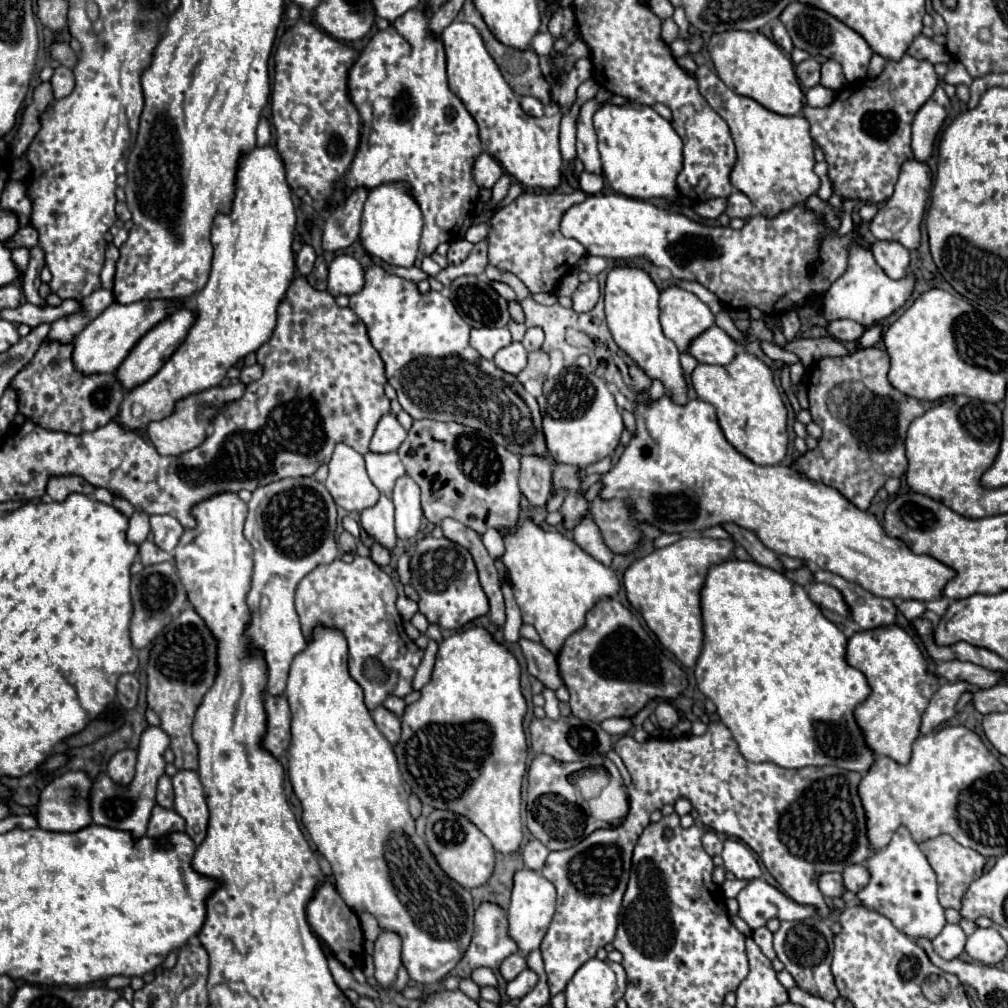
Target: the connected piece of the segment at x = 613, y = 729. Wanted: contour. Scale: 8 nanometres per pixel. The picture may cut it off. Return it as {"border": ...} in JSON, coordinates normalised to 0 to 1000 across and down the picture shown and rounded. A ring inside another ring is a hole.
{"border":[[[604,712],[604,714],[600,714],[600,716],[596,718],[596,722],[598,722],[600,726],[604,726],[604,728],[614,728],[614,730],[618,730],[618,728],[622,728],[622,726],[628,722],[628,718],[626,718],[626,714],[620,714],[620,712]]]}

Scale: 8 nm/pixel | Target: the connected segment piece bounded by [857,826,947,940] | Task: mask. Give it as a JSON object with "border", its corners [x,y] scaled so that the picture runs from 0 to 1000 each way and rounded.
{"border":[[[892,819],[886,833],[876,843],[872,843],[864,853],[860,853],[858,859],[864,865],[864,873],[850,887],[856,899],[880,909],[890,923],[894,923],[906,933],[914,929],[926,933],[934,925],[934,921],[939,915],[936,907],[938,903],[930,893],[928,865],[898,819]]]}

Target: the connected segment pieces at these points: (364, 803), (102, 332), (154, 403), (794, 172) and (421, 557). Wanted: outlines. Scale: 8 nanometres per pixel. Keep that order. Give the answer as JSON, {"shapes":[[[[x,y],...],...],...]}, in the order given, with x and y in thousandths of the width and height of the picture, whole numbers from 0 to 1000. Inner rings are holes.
{"shapes":[[[[313,623],[311,627],[311,637],[305,639],[303,647],[295,649],[291,653],[291,659],[289,659],[289,667],[287,667],[287,677],[285,677],[285,685],[283,685],[283,690],[287,694],[287,700],[289,700],[289,708],[291,708],[291,716],[289,716],[289,740],[287,740],[287,774],[291,778],[291,784],[299,796],[299,815],[301,819],[305,821],[311,837],[314,839],[314,843],[326,853],[328,857],[328,863],[330,863],[330,871],[332,871],[332,879],[334,879],[334,885],[338,887],[340,895],[354,907],[358,905],[366,905],[374,911],[376,915],[376,921],[378,923],[384,923],[384,925],[392,925],[394,929],[398,929],[398,952],[400,952],[400,958],[404,960],[406,964],[406,970],[414,976],[432,976],[436,972],[439,972],[451,958],[453,954],[457,952],[457,948],[461,946],[461,942],[465,940],[465,935],[467,935],[467,927],[469,927],[469,905],[471,905],[471,899],[469,899],[469,891],[465,887],[465,883],[461,883],[457,877],[453,877],[451,873],[447,873],[439,863],[438,859],[434,857],[432,849],[428,847],[426,839],[422,837],[422,833],[418,829],[414,829],[412,825],[412,813],[410,810],[406,808],[406,800],[404,800],[404,792],[406,792],[406,780],[400,776],[398,772],[398,766],[396,766],[396,760],[394,760],[394,752],[392,752],[392,746],[390,746],[390,740],[382,734],[382,730],[376,726],[376,722],[372,720],[366,704],[362,702],[362,696],[360,696],[360,687],[358,687],[358,681],[346,671],[346,665],[344,665],[344,639],[342,639],[342,633],[338,631],[338,627],[334,625],[328,625],[328,623]],[[398,885],[408,885],[408,899],[404,899],[400,893],[398,893]]],[[[138,298],[132,302],[112,300],[104,310],[100,310],[72,339],[72,363],[80,371],[112,371],[124,357],[128,347],[136,337],[146,331],[154,321],[158,321],[168,310],[176,308],[174,300],[168,298]]],[[[261,145],[239,155],[231,208],[229,212],[217,212],[211,222],[211,262],[203,286],[193,294],[193,321],[189,323],[182,341],[162,361],[162,365],[144,381],[124,391],[118,417],[124,425],[144,425],[152,417],[162,417],[172,409],[176,397],[217,383],[219,377],[225,373],[225,367],[233,359],[243,355],[247,349],[255,349],[255,345],[269,335],[275,319],[275,304],[283,296],[283,290],[289,284],[293,272],[293,256],[289,246],[291,228],[293,204],[289,198],[289,188],[283,183],[283,167],[279,163],[279,157],[275,155],[275,149],[271,145]]],[[[693,65],[689,77],[699,99],[725,127],[725,135],[731,145],[731,163],[725,171],[725,183],[743,194],[753,212],[771,214],[773,210],[787,206],[787,202],[799,200],[813,188],[814,181],[807,171],[809,155],[803,121],[795,113],[775,115],[745,97],[729,93],[703,65]]],[[[424,532],[408,550],[408,579],[416,587],[416,607],[439,625],[455,625],[463,617],[485,607],[483,591],[475,579],[467,550],[443,534]]]]}

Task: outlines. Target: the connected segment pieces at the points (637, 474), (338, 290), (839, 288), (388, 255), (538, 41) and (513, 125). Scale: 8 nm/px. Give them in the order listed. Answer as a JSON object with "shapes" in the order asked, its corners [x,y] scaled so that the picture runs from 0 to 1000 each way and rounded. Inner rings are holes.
{"shapes":[[[[638,389],[636,393],[632,393],[632,433],[626,435],[626,440],[620,444],[618,452],[614,454],[614,458],[598,472],[598,480],[600,484],[596,486],[596,494],[604,496],[604,494],[626,494],[626,500],[632,508],[632,516],[634,518],[646,518],[650,520],[652,524],[656,524],[658,528],[672,528],[672,530],[691,530],[699,524],[705,524],[705,522],[711,522],[711,520],[717,520],[717,518],[729,518],[733,520],[735,524],[741,524],[745,528],[749,528],[749,532],[767,548],[771,550],[779,550],[779,552],[785,552],[785,554],[793,554],[793,556],[799,556],[799,558],[807,558],[809,562],[813,562],[814,565],[822,565],[826,569],[832,569],[836,571],[838,575],[842,577],[848,577],[852,579],[856,585],[868,589],[868,591],[874,591],[874,593],[882,593],[882,595],[916,595],[916,597],[922,597],[922,595],[932,595],[936,593],[936,583],[938,579],[947,571],[947,565],[934,560],[932,556],[928,556],[926,552],[918,552],[918,550],[908,550],[896,536],[892,534],[884,534],[878,530],[876,522],[872,520],[872,516],[868,514],[868,510],[860,508],[860,506],[852,506],[850,502],[846,502],[834,488],[830,488],[828,484],[824,482],[818,482],[814,478],[807,478],[803,476],[799,470],[791,468],[789,464],[783,464],[783,462],[753,462],[753,460],[747,460],[743,454],[739,454],[737,450],[733,450],[719,435],[713,419],[711,419],[711,411],[709,411],[709,405],[697,397],[684,397],[684,401],[680,403],[674,403],[670,401],[664,393],[658,393],[656,397],[652,399],[644,399],[644,391]]],[[[334,254],[326,264],[324,290],[330,294],[354,292],[362,282],[362,268],[350,254]]],[[[848,242],[842,246],[840,270],[834,276],[830,276],[824,282],[824,286],[818,290],[816,300],[814,300],[814,310],[820,317],[840,315],[862,325],[874,319],[876,315],[884,313],[890,306],[898,302],[898,298],[906,290],[906,280],[908,280],[906,272],[898,274],[898,278],[882,278],[882,274],[878,274],[878,270],[874,270],[870,260],[866,258],[866,252],[860,246],[854,246]]],[[[386,181],[366,188],[358,216],[358,242],[362,250],[376,254],[380,260],[390,264],[410,264],[414,258],[418,226],[418,208],[404,181]]],[[[535,32],[528,40],[528,48],[534,56],[545,56],[550,47],[550,38],[545,32]]],[[[453,20],[447,22],[447,26],[443,26],[438,32],[438,42],[441,46],[443,56],[445,87],[449,93],[457,97],[457,101],[473,121],[479,149],[487,153],[519,185],[537,188],[553,187],[559,175],[557,171],[559,157],[555,143],[556,121],[569,103],[572,86],[587,75],[586,60],[584,58],[572,60],[557,84],[549,88],[549,98],[554,102],[555,111],[547,115],[529,117],[517,109],[515,95],[505,87],[505,83],[501,83],[475,32],[467,24]]]]}

